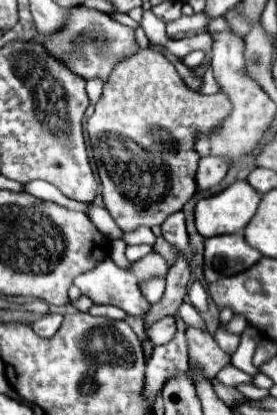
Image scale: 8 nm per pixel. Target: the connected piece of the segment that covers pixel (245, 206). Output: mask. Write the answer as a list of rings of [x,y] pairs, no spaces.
[[[235,181],[221,193],[195,205],[195,227],[203,237],[241,233],[255,215],[261,195],[245,181]]]

